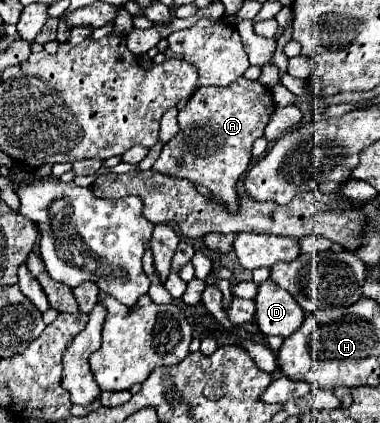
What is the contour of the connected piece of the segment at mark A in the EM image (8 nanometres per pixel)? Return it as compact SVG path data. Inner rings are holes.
M244 76L228 86L198 88L178 112L180 130L168 144L164 144L152 170L206 186L216 200L224 202L229 212L234 213L238 210L236 183L250 164L254 140L264 134L274 110L276 104L272 90Z

